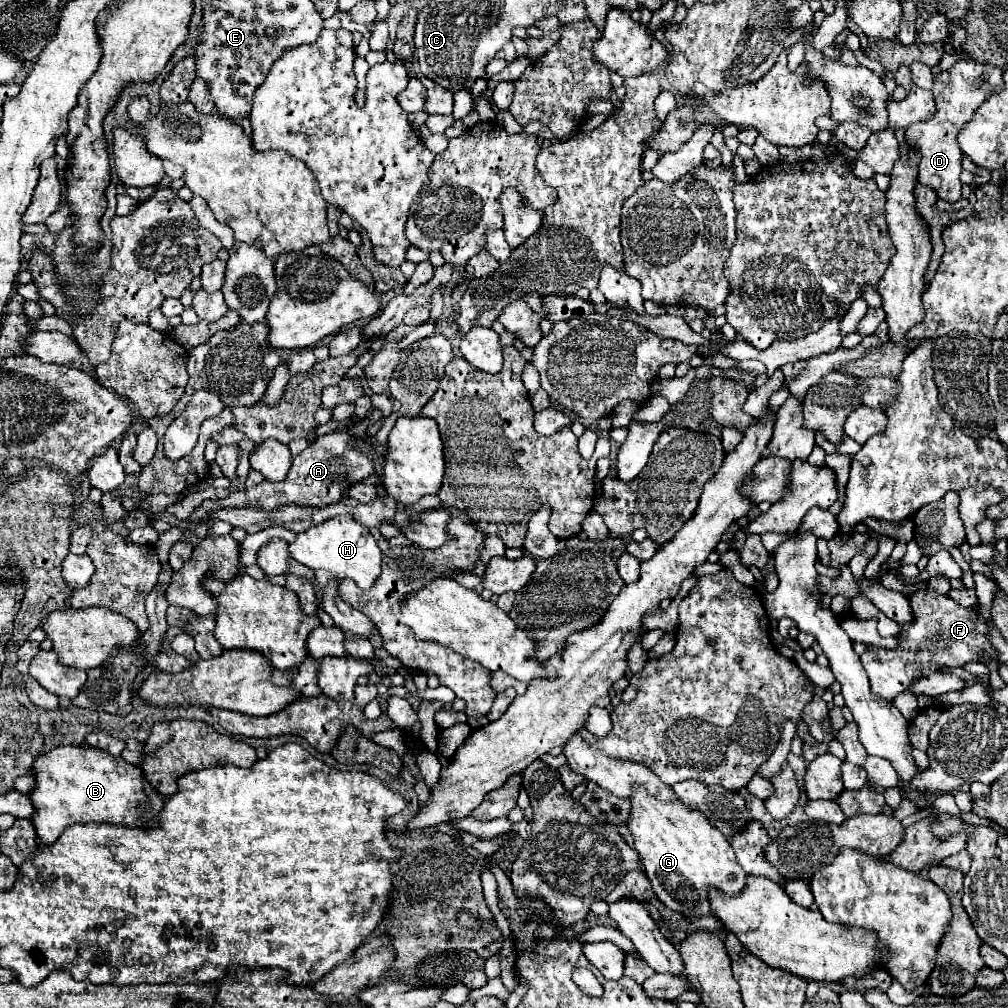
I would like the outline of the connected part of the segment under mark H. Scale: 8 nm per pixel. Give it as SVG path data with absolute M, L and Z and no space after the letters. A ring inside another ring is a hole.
M349 513L331 517L329 521L323 521L299 533L297 539L289 545L289 553L295 561L303 563L309 569L325 569L331 571L337 579L353 579L361 589L369 589L375 583L383 563L383 553L371 531L357 523L357 519L353 519L353 515Z

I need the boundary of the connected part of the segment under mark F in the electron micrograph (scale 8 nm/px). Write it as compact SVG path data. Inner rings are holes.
M915 591L911 597L911 607L915 613L915 623L913 625L905 625L905 633L899 639L899 647L897 649L881 649L881 647L869 647L867 653L861 655L861 663L869 675L869 683L871 683L871 691L887 701L893 701L901 691L905 691L911 681L915 677L923 677L929 675L937 665L943 667L961 667L963 663L969 661L979 661L981 653L991 653L997 655L997 651L989 645L987 641L987 625L985 619L979 613L979 607L973 609L963 609L959 607L953 599L949 599L949 595L941 595L937 591Z

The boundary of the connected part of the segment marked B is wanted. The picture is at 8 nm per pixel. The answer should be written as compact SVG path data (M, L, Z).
M57 747L35 763L37 785L31 801L37 809L31 823L43 845L53 845L75 823L109 823L123 827L147 827L163 809L163 797L145 779L137 765L93 747Z

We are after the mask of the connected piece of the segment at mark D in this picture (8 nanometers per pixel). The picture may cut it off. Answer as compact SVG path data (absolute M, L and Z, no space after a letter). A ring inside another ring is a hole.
M959 59L949 71L937 73L935 87L931 89L935 95L935 105L937 105L933 119L907 127L905 141L919 155L919 179L917 181L925 187L931 187L939 199L949 201L949 203L961 199L959 175L961 175L963 153L959 149L957 135L965 127L965 123L969 123L969 119L975 115L977 107L991 95L999 93L1001 87L1003 87L1001 67L989 67L989 63L973 63L973 61Z

